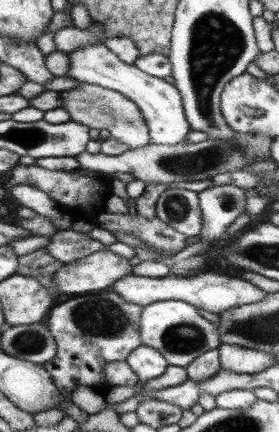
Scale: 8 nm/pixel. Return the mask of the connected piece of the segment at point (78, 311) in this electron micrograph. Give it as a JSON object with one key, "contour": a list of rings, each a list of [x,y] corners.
{"contour":[[[108,290],[96,291],[96,293],[86,293],[74,299],[68,299],[66,303],[60,303],[48,311],[49,332],[57,345],[56,354],[50,362],[46,362],[41,367],[49,373],[54,387],[62,393],[71,393],[75,387],[82,386],[93,389],[103,398],[109,389],[103,384],[104,366],[114,361],[125,361],[128,355],[141,344],[139,334],[139,321],[142,307],[130,305],[122,301],[116,293]]]}

